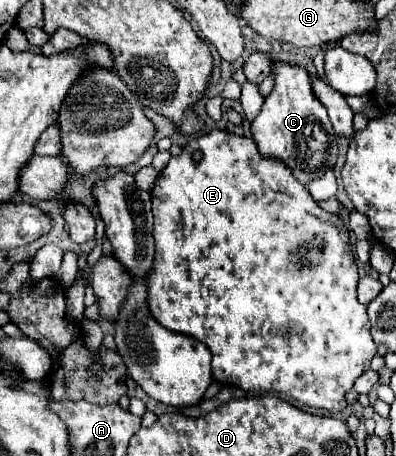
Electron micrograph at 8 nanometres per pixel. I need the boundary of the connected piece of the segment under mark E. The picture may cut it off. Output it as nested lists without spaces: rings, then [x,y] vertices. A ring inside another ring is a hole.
[[[211,130],[209,134],[191,140],[185,148],[183,154],[173,156],[169,164],[161,170],[153,190],[153,238],[155,238],[155,260],[153,260],[153,270],[149,272],[147,286],[149,286],[149,312],[161,326],[167,330],[197,338],[203,342],[211,354],[213,354],[213,378],[225,386],[239,386],[247,392],[255,394],[281,394],[281,396],[291,396],[297,402],[303,402],[307,406],[315,408],[327,408],[327,410],[343,410],[347,406],[345,402],[345,392],[353,388],[353,382],[369,368],[371,358],[377,354],[375,342],[369,332],[369,318],[367,318],[367,308],[357,302],[357,266],[353,258],[353,248],[349,242],[349,232],[343,226],[341,218],[335,214],[325,212],[307,192],[305,186],[301,186],[289,168],[281,164],[281,160],[275,158],[263,158],[257,152],[257,144],[253,138],[237,136],[227,130]],[[193,152],[201,152],[201,160],[193,160]]]

